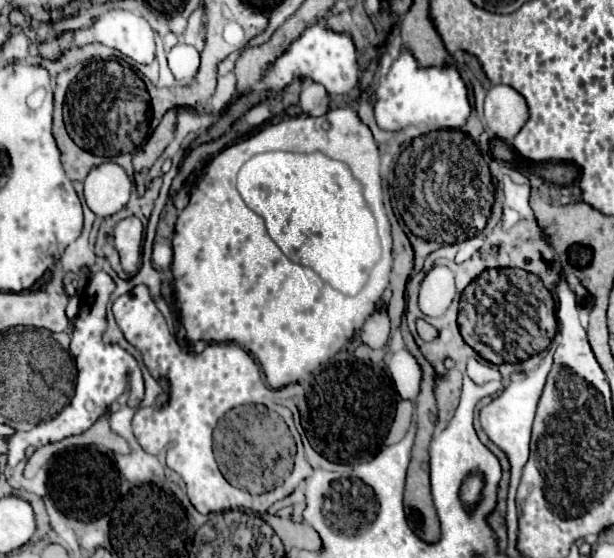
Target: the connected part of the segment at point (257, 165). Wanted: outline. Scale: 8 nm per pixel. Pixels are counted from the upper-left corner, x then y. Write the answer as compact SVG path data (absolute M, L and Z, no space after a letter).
M262 153L252 157L240 169L238 191L244 203L254 213L264 217L270 237L288 259L312 267L326 283L330 283L338 291L344 291L346 295L356 295L364 287L370 269L380 259L380 239L376 233L374 217L364 203L362 187L344 163L328 159L322 153Z

